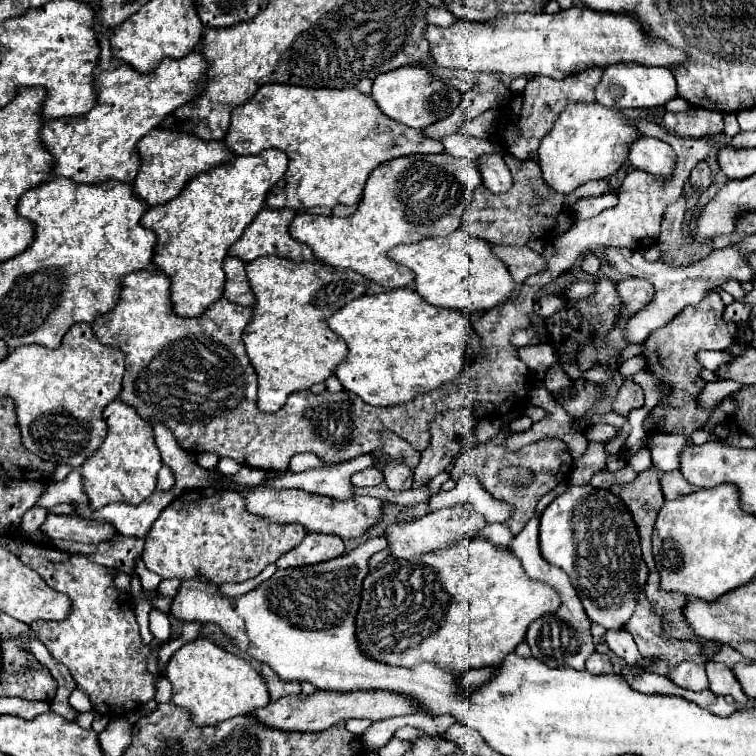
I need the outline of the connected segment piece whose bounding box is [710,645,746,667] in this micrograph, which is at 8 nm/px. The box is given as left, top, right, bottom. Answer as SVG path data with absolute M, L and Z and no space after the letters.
M722 645L722 647L718 649L718 653L714 653L714 655L712 655L712 659L710 659L710 661L722 661L722 663L726 663L728 667L732 667L734 663L744 663L746 659L744 659L738 651L730 649L728 645Z

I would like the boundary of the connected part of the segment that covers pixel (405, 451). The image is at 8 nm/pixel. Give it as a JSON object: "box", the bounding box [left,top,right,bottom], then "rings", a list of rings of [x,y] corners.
{"box":[382,431,418,467],"rings":[[[384,431],[382,437],[382,451],[390,453],[390,457],[404,457],[410,467],[418,465],[418,451],[414,451],[406,441],[396,437],[392,431]]]}

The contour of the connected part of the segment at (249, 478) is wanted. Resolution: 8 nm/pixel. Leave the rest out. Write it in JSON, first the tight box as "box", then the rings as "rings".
{"box":[228,467,266,485],"rings":[[[242,467],[236,475],[228,477],[230,481],[236,483],[244,483],[244,485],[260,485],[266,481],[266,471],[258,471],[258,469],[250,469],[250,467]]]}

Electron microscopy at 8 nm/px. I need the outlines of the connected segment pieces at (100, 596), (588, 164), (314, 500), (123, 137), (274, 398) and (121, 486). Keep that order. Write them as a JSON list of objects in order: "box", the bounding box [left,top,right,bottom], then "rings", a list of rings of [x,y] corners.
[{"box":[2,531,162,715],"rings":[[[18,531],[2,533],[2,547],[32,567],[48,587],[70,597],[70,613],[64,621],[36,621],[30,627],[50,649],[52,657],[68,667],[78,689],[90,697],[94,709],[102,715],[126,715],[154,699],[154,681],[162,677],[158,671],[158,649],[162,643],[142,643],[129,594],[114,586],[116,569],[98,565],[82,555],[56,551],[46,541],[24,539]]]},{"box":[538,103,638,195],"rings":[[[596,103],[570,105],[556,119],[552,131],[540,141],[538,163],[542,169],[542,179],[556,193],[570,195],[588,181],[598,181],[614,175],[626,161],[628,145],[634,139],[638,139],[638,131],[620,111]]]},{"box":[242,487,384,539],"rings":[[[256,487],[254,491],[242,491],[242,493],[246,497],[246,505],[250,507],[250,511],[258,513],[260,517],[266,517],[268,521],[270,519],[276,523],[296,521],[304,525],[308,531],[332,533],[342,539],[362,537],[370,527],[382,521],[382,509],[384,509],[384,503],[374,497],[350,497],[342,501],[342,499],[306,493],[302,489],[276,491],[276,489],[266,489],[266,487]]]},{"box":[40,29,202,185],"rings":[[[108,29],[104,37],[98,37],[100,55],[98,67],[94,69],[96,107],[80,117],[46,121],[40,133],[44,147],[54,157],[52,171],[76,183],[92,185],[108,179],[132,183],[140,165],[136,143],[158,127],[168,113],[190,101],[190,97],[198,93],[198,85],[202,85],[202,57],[198,57],[198,51],[182,59],[166,59],[154,73],[140,75],[138,71],[130,71],[124,61],[110,57],[108,37],[112,31],[114,29]]]},{"box":[242,257,370,413],"rings":[[[258,257],[250,261],[246,263],[246,275],[256,297],[256,305],[252,307],[254,315],[242,333],[242,341],[250,365],[258,375],[258,409],[264,413],[274,413],[286,403],[288,395],[310,389],[314,383],[322,383],[330,375],[334,375],[338,361],[342,361],[342,357],[346,355],[346,343],[328,329],[326,317],[330,317],[330,313],[336,313],[342,305],[364,295],[370,281],[350,269],[334,269],[320,261],[296,263],[282,257]]]},{"box":[82,401,162,509],"rings":[[[112,401],[104,409],[104,421],[108,425],[108,435],[104,443],[82,463],[82,489],[88,497],[90,509],[102,509],[110,503],[130,503],[138,505],[150,497],[156,489],[156,475],[162,467],[158,447],[154,443],[154,431],[146,421],[134,413],[134,409],[122,405],[122,401]]]}]

